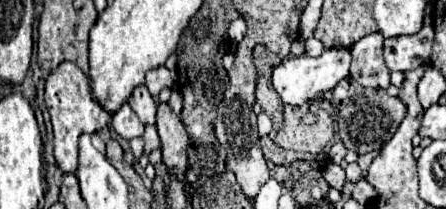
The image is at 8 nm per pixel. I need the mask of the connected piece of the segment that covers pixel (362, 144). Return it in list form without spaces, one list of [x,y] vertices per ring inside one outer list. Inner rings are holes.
[[[353,77],[343,79],[335,89],[325,93],[325,99],[337,105],[339,115],[343,117],[337,119],[341,141],[345,143],[347,149],[355,149],[359,155],[365,155],[387,143],[397,133],[401,121],[405,119],[405,105],[399,97],[391,97],[383,89],[361,87]]]

